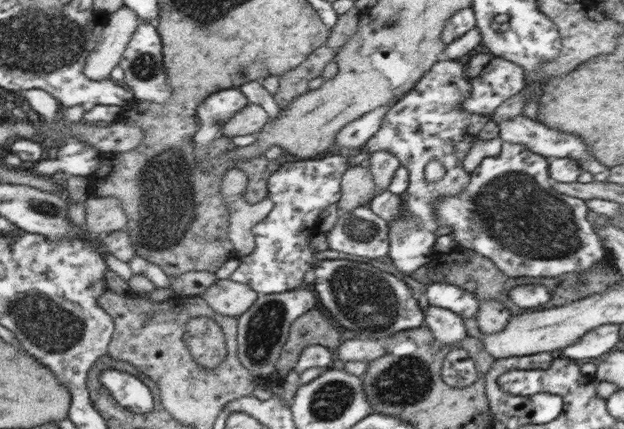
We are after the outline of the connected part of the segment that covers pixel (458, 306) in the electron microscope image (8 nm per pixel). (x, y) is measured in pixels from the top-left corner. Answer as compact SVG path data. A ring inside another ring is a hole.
M435 282L427 285L425 295L430 306L446 308L458 314L464 320L477 317L479 301L476 299L476 294L468 292L459 286Z

